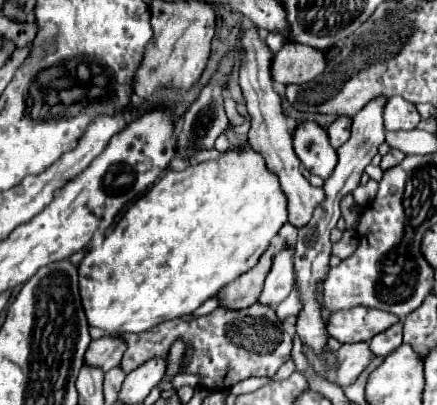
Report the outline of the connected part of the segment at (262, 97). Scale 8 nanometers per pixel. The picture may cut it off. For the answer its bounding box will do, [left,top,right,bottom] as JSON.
[240,25,326,227]

